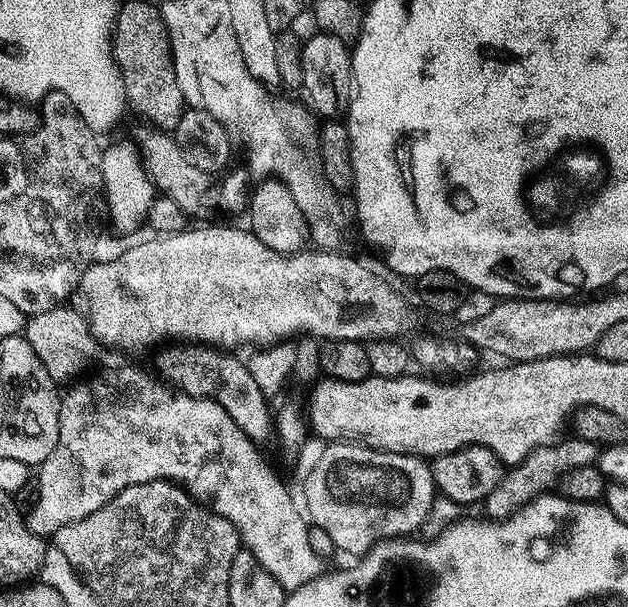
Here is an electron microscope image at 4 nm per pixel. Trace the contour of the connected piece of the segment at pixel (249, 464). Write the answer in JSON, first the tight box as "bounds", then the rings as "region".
{"bounds":[25,369,324,591],"region":[[[107,369],[88,381],[83,380],[76,380],[70,386],[72,389],[62,394],[57,443],[43,464],[38,466],[39,498],[31,514],[28,512],[25,517],[32,531],[54,535],[61,531],[61,527],[77,523],[77,519],[85,519],[85,515],[93,515],[97,507],[105,507],[105,503],[125,491],[125,487],[137,487],[150,481],[169,481],[184,489],[200,505],[233,523],[242,548],[253,554],[257,563],[261,563],[261,567],[281,583],[284,591],[299,589],[324,572],[324,558],[309,547],[308,518],[298,504],[295,506],[291,502],[290,491],[263,458],[259,450],[262,448],[245,435],[237,423],[233,423],[229,411],[225,411],[218,401],[176,391],[158,376],[150,377],[139,369]]]}

